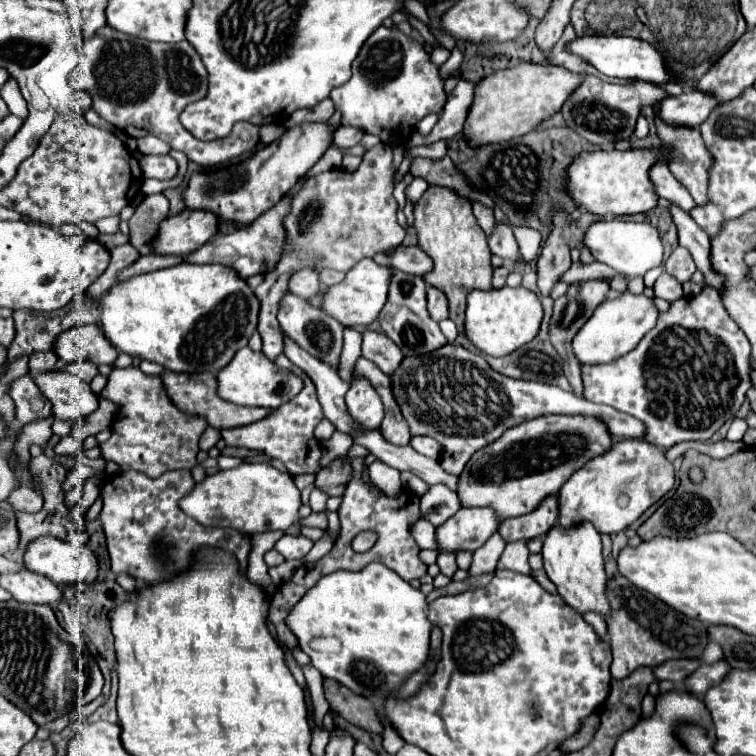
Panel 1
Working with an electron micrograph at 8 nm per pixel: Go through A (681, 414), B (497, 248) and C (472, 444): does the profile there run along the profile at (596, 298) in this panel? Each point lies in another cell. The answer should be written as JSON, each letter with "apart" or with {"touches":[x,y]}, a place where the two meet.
{"A":{"touches":[582,380]},"B":"apart","C":{"touches":[576,394]}}

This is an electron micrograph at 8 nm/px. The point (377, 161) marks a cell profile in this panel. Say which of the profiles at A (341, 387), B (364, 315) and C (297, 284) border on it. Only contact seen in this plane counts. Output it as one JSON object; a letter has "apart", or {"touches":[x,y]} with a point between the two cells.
{"A":{"touches":[283,344]},"B":{"touches":[359,261]},"C":{"touches":[296,271]}}

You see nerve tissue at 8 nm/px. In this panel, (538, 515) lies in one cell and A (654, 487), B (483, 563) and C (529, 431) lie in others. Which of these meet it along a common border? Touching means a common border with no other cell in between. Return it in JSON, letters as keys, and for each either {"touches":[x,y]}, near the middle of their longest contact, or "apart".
{"A":{"touches":[558,508]},"B":{"touches":[502,536]},"C":{"touches":[530,511]}}

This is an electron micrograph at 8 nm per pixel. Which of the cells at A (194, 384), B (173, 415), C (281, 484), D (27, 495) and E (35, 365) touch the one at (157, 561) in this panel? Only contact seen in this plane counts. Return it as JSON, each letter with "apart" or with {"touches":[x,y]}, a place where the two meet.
{"A":"apart","B":{"touches":[154,477]},"C":{"touches":[202,523]},"D":"apart","E":"apart"}

